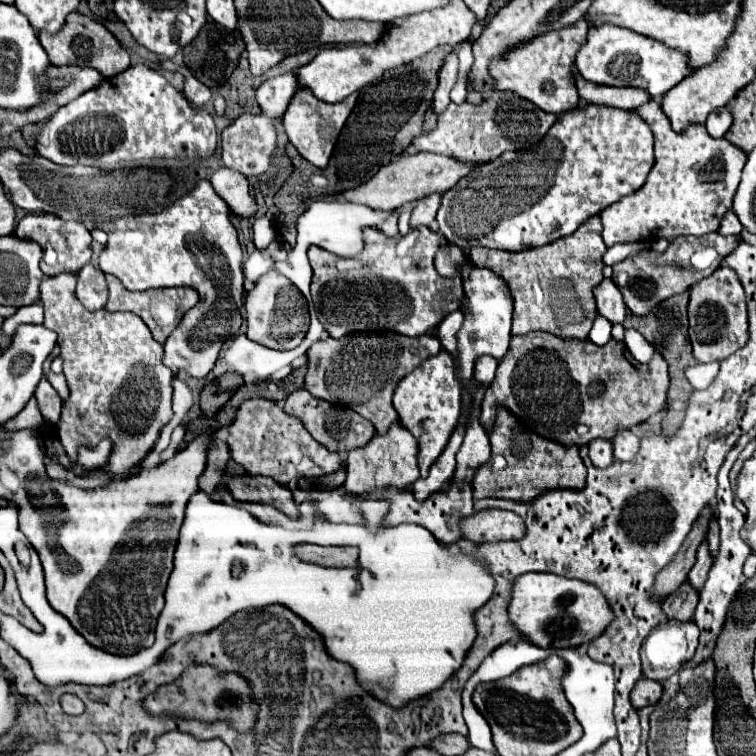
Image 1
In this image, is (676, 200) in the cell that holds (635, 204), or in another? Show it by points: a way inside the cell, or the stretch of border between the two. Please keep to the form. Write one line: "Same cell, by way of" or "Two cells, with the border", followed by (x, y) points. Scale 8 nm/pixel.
Same cell, by way of (656, 203)

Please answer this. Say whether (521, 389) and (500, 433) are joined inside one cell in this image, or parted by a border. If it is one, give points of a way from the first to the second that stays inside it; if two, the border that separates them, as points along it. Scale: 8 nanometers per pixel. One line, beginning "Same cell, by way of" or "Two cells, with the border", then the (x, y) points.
Two cells, with the border (488, 431), (493, 427), (497, 406), (509, 408), (511, 412), (515, 413), (515, 416), (519, 417), (523, 424), (526, 424), (526, 428), (533, 430)

